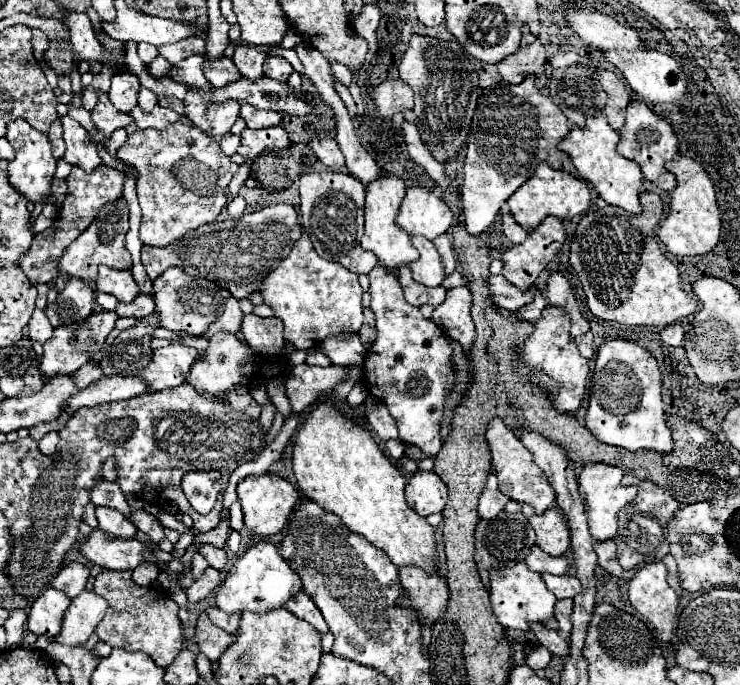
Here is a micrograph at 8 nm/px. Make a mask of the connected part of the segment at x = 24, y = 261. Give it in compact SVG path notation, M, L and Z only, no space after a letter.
M73 166L69 178L67 178L67 194L63 200L63 206L59 210L59 216L55 218L53 226L35 234L33 238L33 246L31 250L25 254L25 258L21 258L21 268L25 270L29 282L33 286L41 284L41 282L49 282L57 276L57 262L61 258L61 254L65 252L65 246L69 246L81 232L87 230L87 226L95 220L97 212L109 204L115 202L123 196L123 182L125 182L125 174L117 168L111 166L97 166L95 172L85 172L79 166Z

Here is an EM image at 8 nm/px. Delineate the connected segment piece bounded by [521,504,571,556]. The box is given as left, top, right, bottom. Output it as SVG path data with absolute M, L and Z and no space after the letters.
M523 504L521 512L528 519L537 534L537 546L551 556L561 556L567 552L569 540L569 524L565 514L555 506L545 514L537 515L528 504Z

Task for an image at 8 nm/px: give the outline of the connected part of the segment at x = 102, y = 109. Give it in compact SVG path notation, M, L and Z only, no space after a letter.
M97 90L97 96L99 96L99 102L97 102L97 106L91 110L91 118L93 118L93 124L95 124L95 128L97 128L97 134L101 134L101 136L105 136L105 138L111 138L115 130L125 128L125 126L129 126L129 124L135 122L131 114L119 112L119 110L111 104L107 92Z

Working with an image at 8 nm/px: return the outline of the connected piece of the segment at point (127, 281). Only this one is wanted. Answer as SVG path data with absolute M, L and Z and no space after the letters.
M99 266L97 288L113 294L119 302L133 302L139 294L139 284L135 282L131 270L113 270L107 266Z

